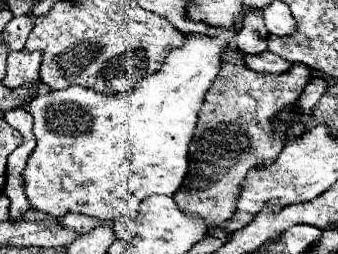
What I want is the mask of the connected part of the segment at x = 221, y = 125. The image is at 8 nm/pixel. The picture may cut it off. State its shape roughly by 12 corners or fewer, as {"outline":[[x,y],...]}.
{"outline":[[238,49],[204,95],[174,201],[208,233],[232,217],[246,173],[310,69],[248,69]]}

